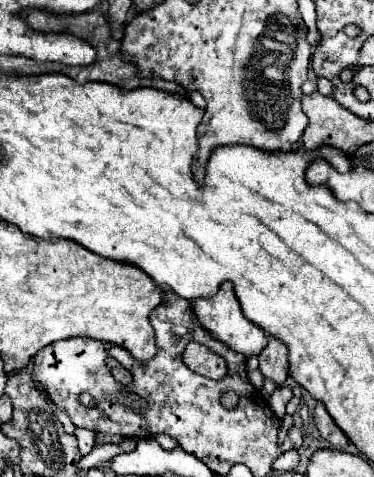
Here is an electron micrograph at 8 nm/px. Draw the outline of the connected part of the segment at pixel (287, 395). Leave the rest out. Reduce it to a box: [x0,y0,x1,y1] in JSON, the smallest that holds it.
[268,385,294,417]

